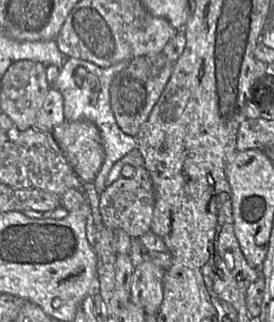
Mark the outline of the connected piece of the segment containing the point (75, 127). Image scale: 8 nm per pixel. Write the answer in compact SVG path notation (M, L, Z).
M64 121L52 135L67 162L83 183L94 183L105 159L99 129L90 121Z

